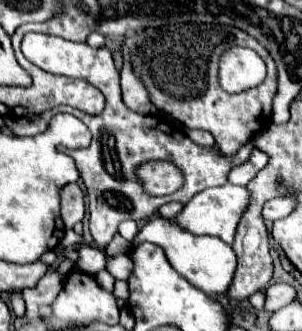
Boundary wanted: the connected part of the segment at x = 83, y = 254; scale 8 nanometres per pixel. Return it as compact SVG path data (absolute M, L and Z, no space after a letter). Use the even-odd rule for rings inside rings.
M81 246L79 248L79 260L77 268L89 274L97 274L104 270L106 265L105 254L93 246Z

